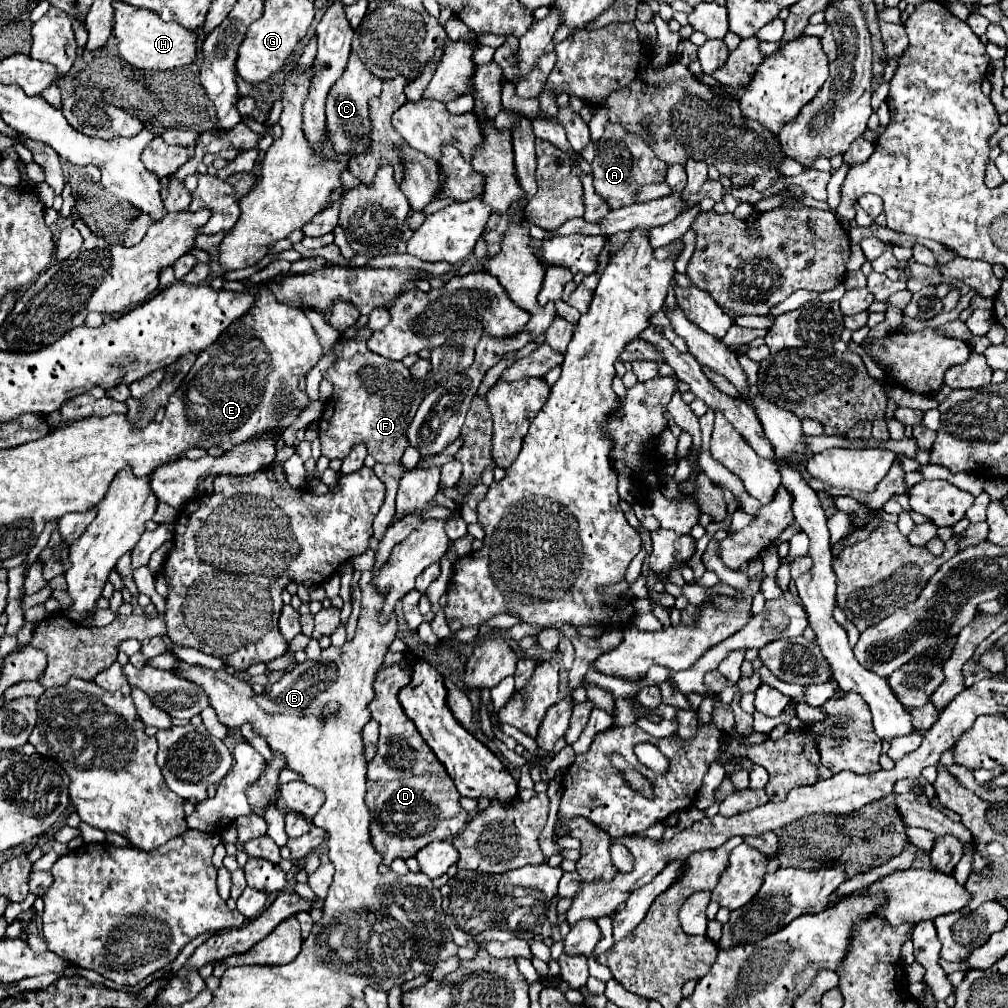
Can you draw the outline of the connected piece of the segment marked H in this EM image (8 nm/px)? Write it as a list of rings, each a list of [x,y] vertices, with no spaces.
[[[114,2],[114,10],[114,34],[120,38],[120,54],[128,64],[144,70],[172,70],[178,66],[188,66],[196,60],[198,36],[194,30],[186,30],[176,22],[164,22],[158,14],[144,8],[134,8],[130,4]]]

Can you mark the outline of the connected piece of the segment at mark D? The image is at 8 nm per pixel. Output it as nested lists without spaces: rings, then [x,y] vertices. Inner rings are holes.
[[[400,664],[384,666],[378,670],[374,678],[374,698],[368,706],[370,716],[380,724],[380,740],[378,740],[378,752],[374,760],[368,762],[368,794],[366,794],[366,806],[370,810],[370,840],[374,850],[382,856],[380,872],[388,872],[392,860],[402,858],[408,860],[416,856],[418,850],[422,850],[426,844],[434,840],[448,840],[460,834],[464,830],[468,812],[458,804],[460,794],[452,782],[452,778],[446,774],[442,762],[434,756],[430,746],[422,740],[416,726],[406,716],[404,708],[398,702],[398,692],[406,684],[410,684],[412,672]]]

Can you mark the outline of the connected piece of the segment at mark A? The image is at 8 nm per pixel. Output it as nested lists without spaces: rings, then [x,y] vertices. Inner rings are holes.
[[[608,122],[604,128],[604,136],[594,144],[596,158],[592,162],[594,170],[594,188],[596,192],[610,204],[610,208],[622,208],[630,200],[634,202],[636,190],[644,184],[664,182],[666,178],[666,162],[656,158],[652,148],[644,142],[642,136],[624,130],[620,124]]]

